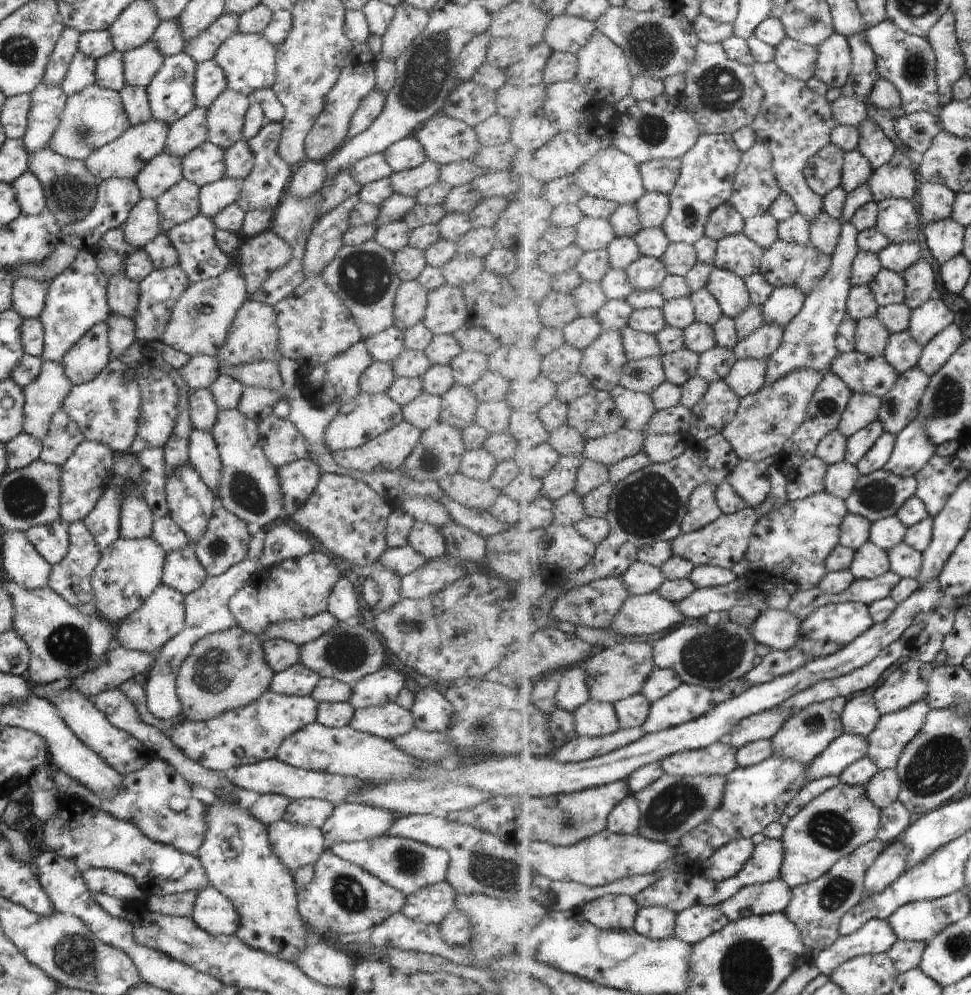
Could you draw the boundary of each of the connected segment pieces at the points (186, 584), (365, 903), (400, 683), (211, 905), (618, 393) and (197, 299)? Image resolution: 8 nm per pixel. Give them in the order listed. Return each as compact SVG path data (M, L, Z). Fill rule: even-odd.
M190 548L172 551L165 556L162 583L182 594L202 587L207 575Z
M327 848L314 864L310 884L297 890L298 910L308 928L322 938L355 937L358 932L400 913L407 896Z
M385 667L366 675L352 686L350 706L356 710L394 703L404 688L404 678L405 675L400 672Z
M206 886L195 898L191 919L213 935L234 935L239 925L230 900L212 886Z
M621 384L612 392L619 411L630 430L645 432L653 416L658 412L657 404L652 395L633 391Z
M236 262L220 276L197 283L190 283L171 312L160 340L175 351L217 358L217 350L225 341L238 309L248 300L244 275Z

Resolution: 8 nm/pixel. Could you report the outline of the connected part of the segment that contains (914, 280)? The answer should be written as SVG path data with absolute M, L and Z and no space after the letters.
M922 257L920 261L904 273L907 280L906 304L916 310L926 304L933 296L937 295L938 274L934 272L934 266Z

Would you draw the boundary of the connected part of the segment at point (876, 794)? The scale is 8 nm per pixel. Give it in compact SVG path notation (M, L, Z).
M897 768L884 769L867 784L869 795L883 810L899 800L903 787L901 775Z

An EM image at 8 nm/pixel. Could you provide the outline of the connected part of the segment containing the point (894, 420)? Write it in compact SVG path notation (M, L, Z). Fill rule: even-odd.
M920 366L901 374L901 378L883 398L881 419L887 431L897 436L919 416L922 399L931 376Z

